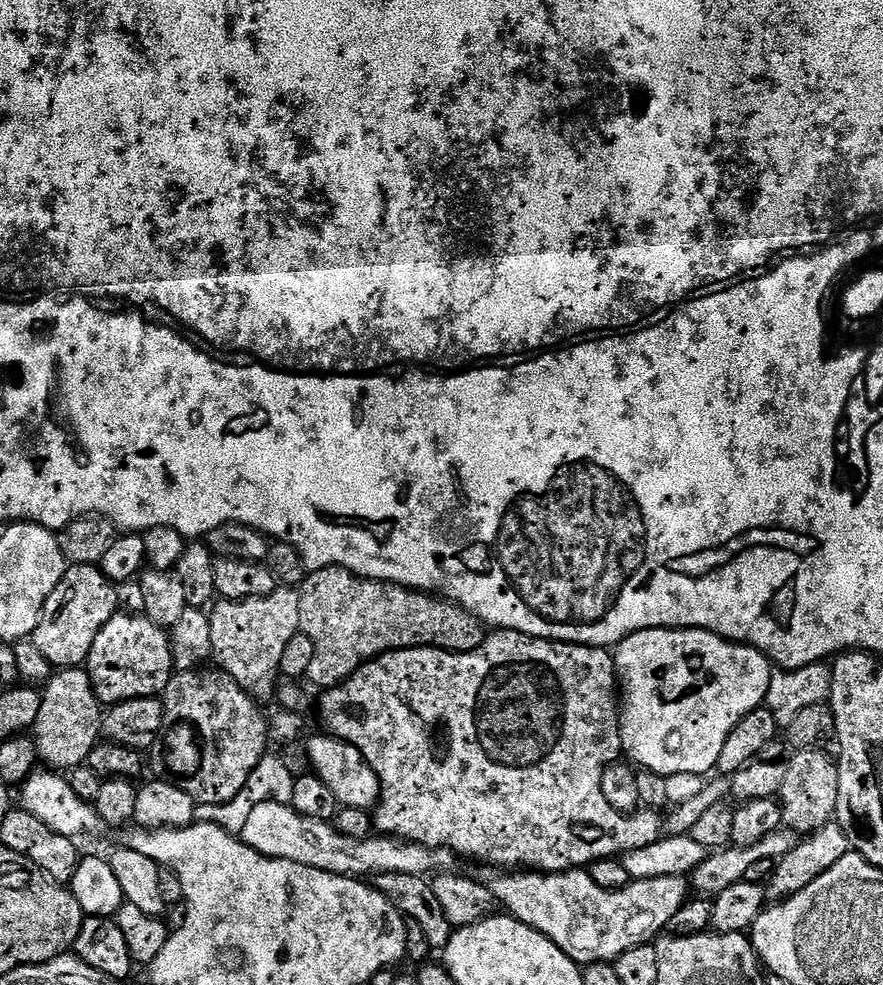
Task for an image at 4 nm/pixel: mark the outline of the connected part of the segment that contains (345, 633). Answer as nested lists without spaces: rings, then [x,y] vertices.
[[[323,568],[317,572],[308,572],[298,591],[300,632],[310,638],[310,642],[314,642],[314,659],[310,662],[306,680],[307,683],[317,684],[320,690],[344,683],[360,669],[361,664],[375,660],[384,652],[397,648],[445,648],[447,652],[469,652],[482,646],[486,635],[485,624],[460,604],[427,592],[413,592],[397,584],[367,580],[345,568]]]

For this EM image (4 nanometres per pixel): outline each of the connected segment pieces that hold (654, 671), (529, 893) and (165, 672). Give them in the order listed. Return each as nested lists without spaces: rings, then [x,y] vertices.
[[[647,628],[641,632],[630,634],[614,648],[616,674],[618,677],[618,692],[622,699],[618,704],[620,714],[620,737],[622,738],[622,752],[633,765],[639,766],[645,772],[653,772],[659,776],[673,776],[674,774],[698,774],[704,776],[715,769],[718,754],[722,754],[722,746],[726,746],[726,738],[730,738],[730,730],[738,726],[738,722],[746,714],[764,704],[766,694],[770,690],[770,678],[774,665],[767,656],[762,655],[749,644],[734,644],[709,632],[707,628]]]
[[[516,870],[511,874],[500,874],[496,881],[491,881],[493,897],[504,903],[503,911],[521,920],[526,926],[546,934],[558,950],[567,954],[573,962],[581,966],[614,962],[626,950],[636,948],[640,944],[655,941],[667,929],[670,918],[678,914],[678,910],[685,904],[690,884],[685,877],[667,876],[666,878],[650,878],[649,880],[632,880],[624,888],[608,892],[600,888],[590,878],[586,870],[570,872],[534,872],[531,870]]]
[[[114,615],[110,618],[110,622],[106,622],[106,626],[102,626],[98,638],[94,638],[94,646],[90,646],[90,654],[86,661],[86,671],[94,694],[100,700],[101,705],[111,706],[147,696],[159,697],[166,690],[166,686],[172,681],[174,675],[172,641],[169,633],[159,628],[154,622],[150,622],[145,615]]]

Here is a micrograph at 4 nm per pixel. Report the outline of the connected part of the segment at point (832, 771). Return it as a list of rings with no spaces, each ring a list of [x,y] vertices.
[[[805,748],[793,751],[787,766],[786,778],[782,778],[778,793],[783,827],[795,834],[811,834],[822,826],[833,823],[838,802],[836,760],[828,757],[824,750]]]

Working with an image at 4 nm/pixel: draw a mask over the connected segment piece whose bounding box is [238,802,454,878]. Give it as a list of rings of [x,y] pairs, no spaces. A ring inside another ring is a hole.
[[[262,802],[254,806],[250,819],[246,821],[246,826],[242,826],[238,835],[246,846],[258,850],[258,854],[263,856],[298,862],[314,870],[326,870],[353,878],[372,878],[381,872],[405,872],[427,877],[428,872],[437,871],[436,867],[440,867],[440,870],[451,869],[448,867],[454,861],[453,853],[447,850],[423,848],[420,844],[409,844],[379,834],[366,840],[346,838],[346,834],[342,834],[329,821],[306,818],[295,812],[291,804],[278,802]]]

